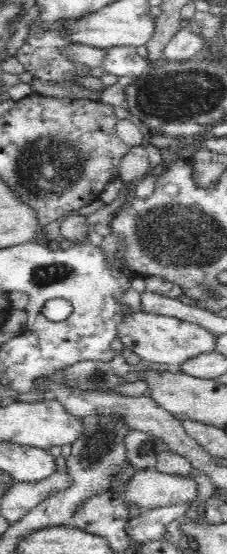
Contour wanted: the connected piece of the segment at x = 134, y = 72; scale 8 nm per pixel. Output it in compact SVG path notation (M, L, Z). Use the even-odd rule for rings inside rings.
M112 46L103 61L102 68L106 74L116 76L138 77L150 67L150 63L138 55L135 46Z

